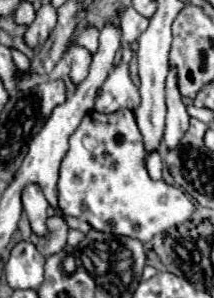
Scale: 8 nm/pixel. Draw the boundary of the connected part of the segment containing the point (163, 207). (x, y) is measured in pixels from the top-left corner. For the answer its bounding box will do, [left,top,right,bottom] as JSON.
[57,110,195,242]

